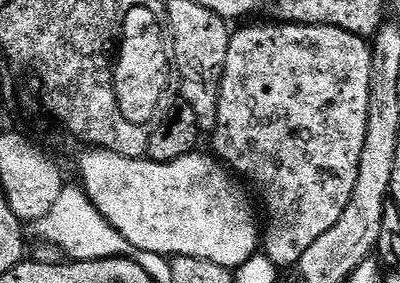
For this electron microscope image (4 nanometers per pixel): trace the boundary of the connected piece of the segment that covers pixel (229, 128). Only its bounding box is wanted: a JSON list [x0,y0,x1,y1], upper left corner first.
[211,23,373,267]

